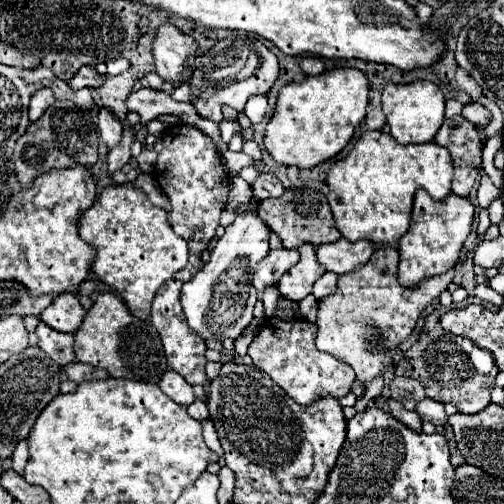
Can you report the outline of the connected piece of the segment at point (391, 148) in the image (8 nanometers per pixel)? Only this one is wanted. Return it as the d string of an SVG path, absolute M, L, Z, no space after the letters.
M364 132L350 154L330 168L326 178L330 188L328 204L336 228L348 240L368 238L372 242L394 242L410 226L414 192L424 188L434 200L444 200L452 192L452 174L450 154L436 142L402 146L388 132Z

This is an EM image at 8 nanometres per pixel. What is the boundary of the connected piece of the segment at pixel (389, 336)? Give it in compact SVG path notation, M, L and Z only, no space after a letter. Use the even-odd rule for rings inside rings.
M396 248L376 250L360 270L338 276L336 294L322 298L318 304L316 348L352 366L356 378L364 384L370 384L392 366L400 352L398 346L412 334L422 310L438 298L454 278L454 268L450 268L450 272L422 280L418 288L406 288L398 282L398 262L400 256Z

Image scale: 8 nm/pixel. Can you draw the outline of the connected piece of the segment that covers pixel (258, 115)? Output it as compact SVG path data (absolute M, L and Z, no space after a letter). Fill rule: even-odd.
M252 96L244 108L244 114L250 118L252 124L258 124L268 108L268 98L266 96Z

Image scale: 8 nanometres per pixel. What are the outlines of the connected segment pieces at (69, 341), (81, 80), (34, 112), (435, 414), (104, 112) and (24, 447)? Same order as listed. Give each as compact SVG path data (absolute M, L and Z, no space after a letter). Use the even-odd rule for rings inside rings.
M40 322L40 326L36 328L36 334L40 338L40 348L60 366L68 366L74 362L74 336L72 334L64 334L64 332L56 332L50 326L46 326L44 322Z
M84 66L80 68L80 72L74 76L74 80L68 82L72 90L80 90L80 88L98 88L104 84L104 76L96 72L96 68L92 66Z
M50 88L36 90L34 96L32 96L32 100L30 100L30 120L32 122L38 120L46 112L46 108L52 106L52 104L54 104L54 94L52 94Z
M430 398L420 400L418 406L416 406L416 412L422 420L432 422L434 426L444 426L446 420L448 420L448 414L444 412L444 404L440 404L436 400L430 400Z
M102 106L100 114L98 114L98 126L100 126L102 140L108 144L108 148L114 148L118 144L118 140L122 138L122 122L118 118L114 118L110 108Z
M22 440L22 442L18 442L18 446L16 446L14 454L12 454L12 468L14 468L14 472L18 472L20 476L22 476L22 472L24 472L26 460L28 460L28 442Z

